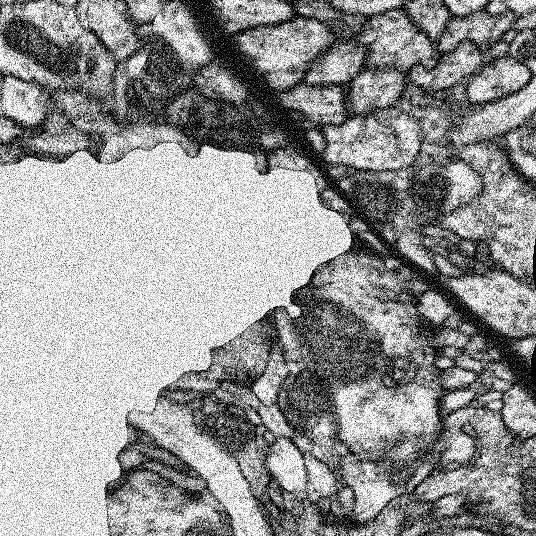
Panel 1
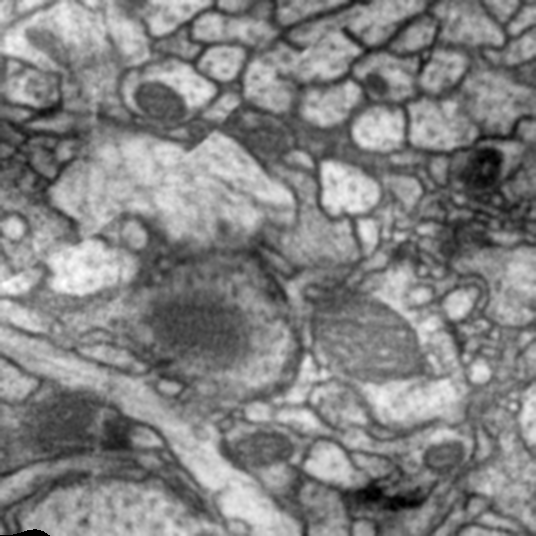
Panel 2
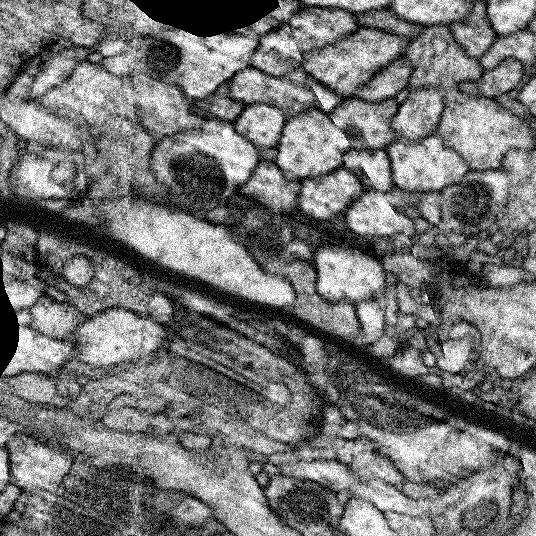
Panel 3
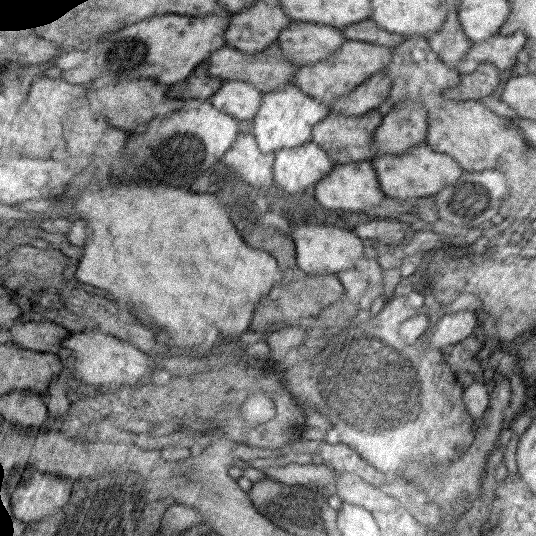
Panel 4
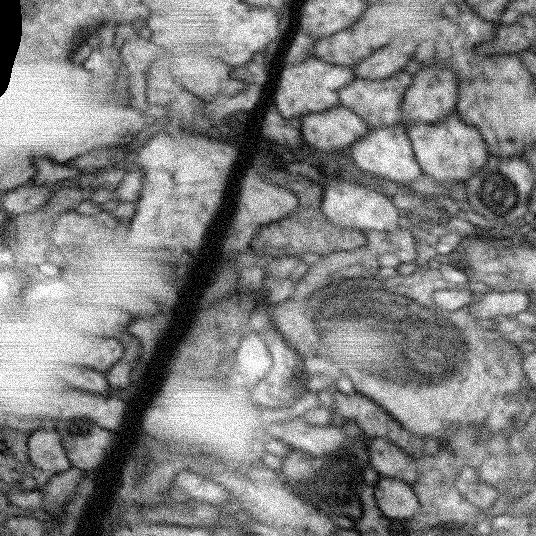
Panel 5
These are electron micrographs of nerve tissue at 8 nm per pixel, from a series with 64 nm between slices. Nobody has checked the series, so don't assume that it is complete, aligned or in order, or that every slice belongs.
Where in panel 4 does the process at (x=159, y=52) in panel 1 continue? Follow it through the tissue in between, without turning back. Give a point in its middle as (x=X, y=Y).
(x=188, y=142)

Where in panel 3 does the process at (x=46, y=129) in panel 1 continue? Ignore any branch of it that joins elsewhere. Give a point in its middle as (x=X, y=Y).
(x=97, y=167)

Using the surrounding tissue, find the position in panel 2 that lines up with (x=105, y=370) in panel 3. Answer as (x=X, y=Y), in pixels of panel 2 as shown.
(x=79, y=303)

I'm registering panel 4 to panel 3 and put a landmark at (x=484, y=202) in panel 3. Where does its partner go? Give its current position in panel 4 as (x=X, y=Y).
(x=486, y=198)

